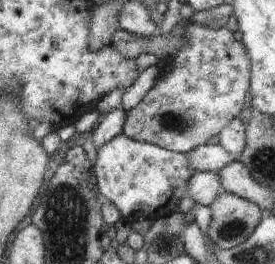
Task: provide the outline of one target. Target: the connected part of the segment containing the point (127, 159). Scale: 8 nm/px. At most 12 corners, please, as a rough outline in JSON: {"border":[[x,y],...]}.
{"border":[[122,133],[98,149],[100,191],[123,220],[180,211],[188,154]]}

